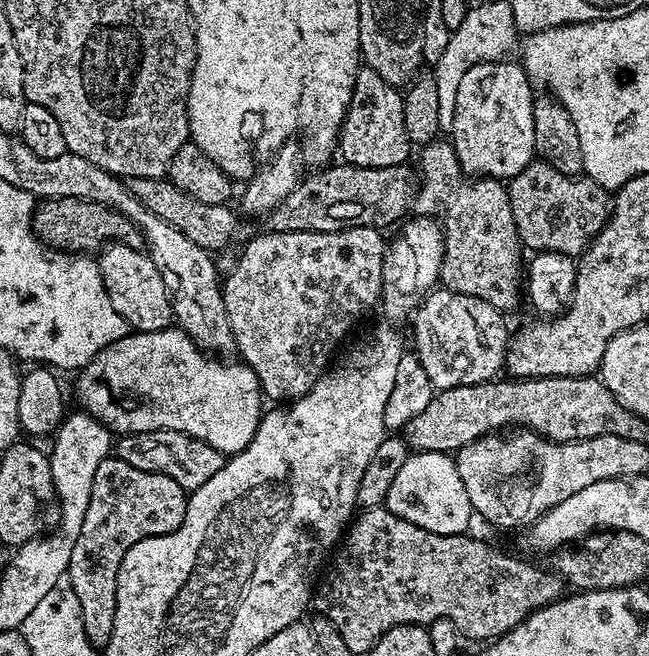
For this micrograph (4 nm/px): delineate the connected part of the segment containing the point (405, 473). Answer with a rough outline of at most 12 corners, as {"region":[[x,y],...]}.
{"region":[[411,453],[384,506],[439,535],[474,518],[455,459]]}

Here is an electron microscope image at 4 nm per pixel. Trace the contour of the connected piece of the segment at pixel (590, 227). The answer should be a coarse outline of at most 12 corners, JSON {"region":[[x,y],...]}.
{"region":[[536,158],[507,181],[533,253],[583,250],[598,185]]}

